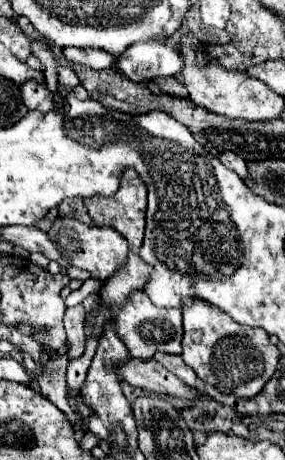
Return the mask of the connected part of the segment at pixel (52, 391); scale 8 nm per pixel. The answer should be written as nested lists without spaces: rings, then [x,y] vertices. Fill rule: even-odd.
[[[67,355],[51,357],[49,363],[39,369],[37,381],[41,387],[41,395],[45,395],[53,405],[57,405],[70,423],[76,425],[79,418],[67,401],[67,381],[65,381],[67,363],[69,363]]]

